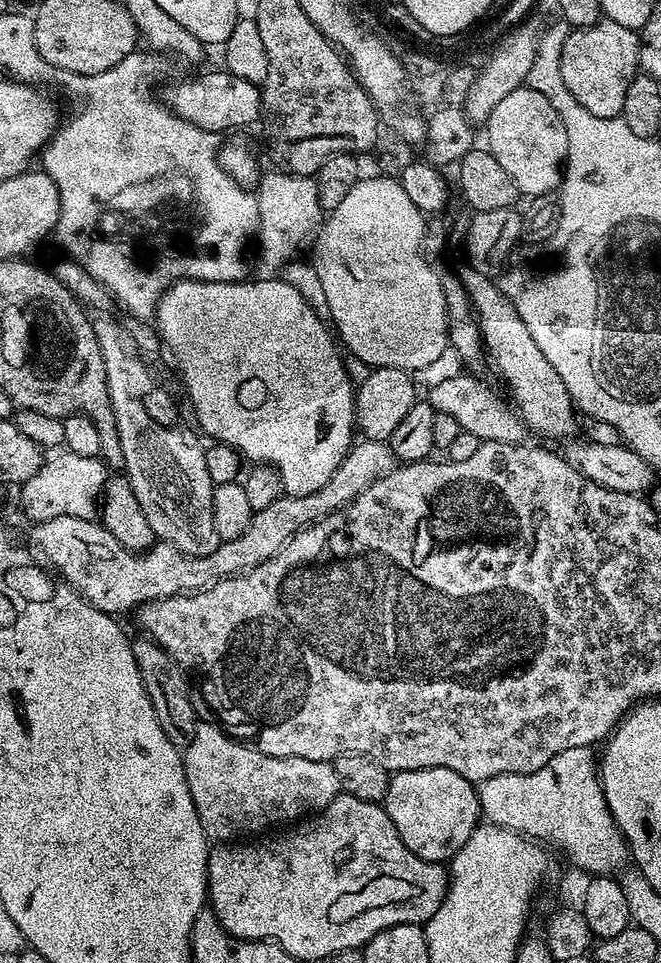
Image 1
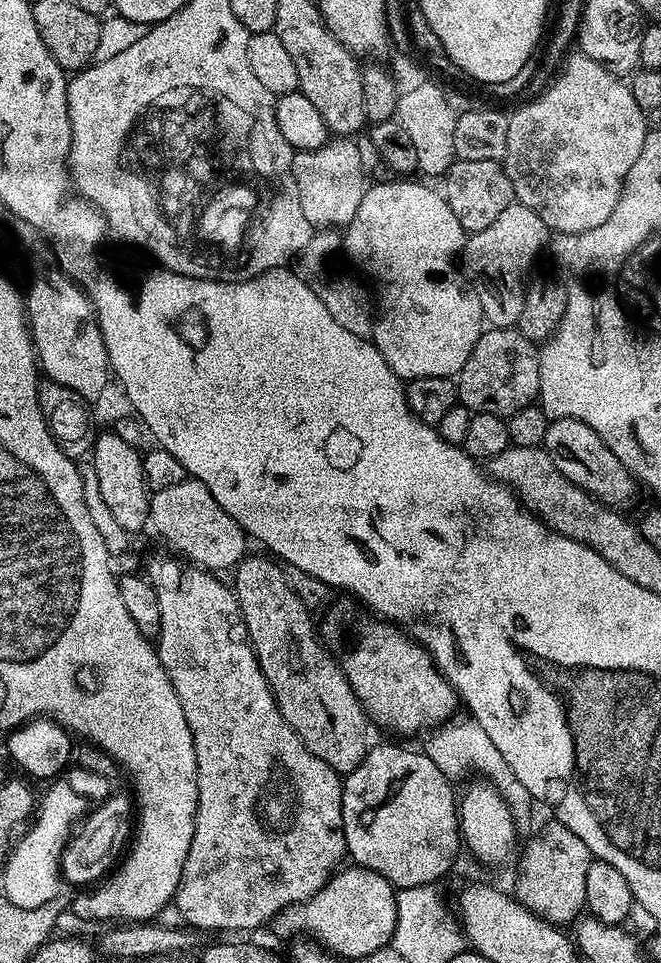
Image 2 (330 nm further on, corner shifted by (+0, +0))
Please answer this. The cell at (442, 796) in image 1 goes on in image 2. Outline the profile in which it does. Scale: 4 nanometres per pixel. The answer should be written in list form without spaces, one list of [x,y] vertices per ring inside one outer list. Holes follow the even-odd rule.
[[[380,744],[369,747],[366,758],[362,758],[362,762],[343,777],[342,783],[342,822],[344,823],[344,847],[347,855],[352,856],[351,863],[353,865],[369,868],[374,870],[374,874],[380,874],[382,878],[386,878],[392,883],[392,887],[399,890],[401,888],[409,888],[410,886],[422,886],[423,884],[436,884],[447,874],[452,868],[452,863],[456,860],[456,855],[462,852],[462,841],[460,839],[460,814],[458,811],[457,793],[452,793],[453,781],[449,777],[442,774],[442,770],[438,770],[438,766],[434,766],[434,762],[430,762],[430,758],[425,756],[423,751],[407,752],[404,748],[399,748],[396,744]]]

